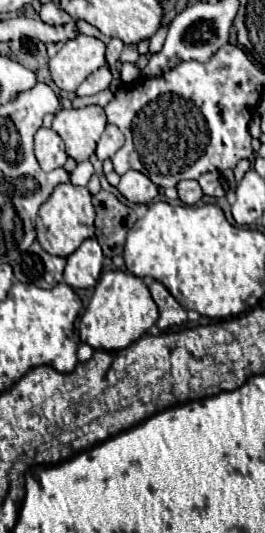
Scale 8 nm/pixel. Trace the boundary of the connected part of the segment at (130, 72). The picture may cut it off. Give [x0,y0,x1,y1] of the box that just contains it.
[121,62,141,83]

